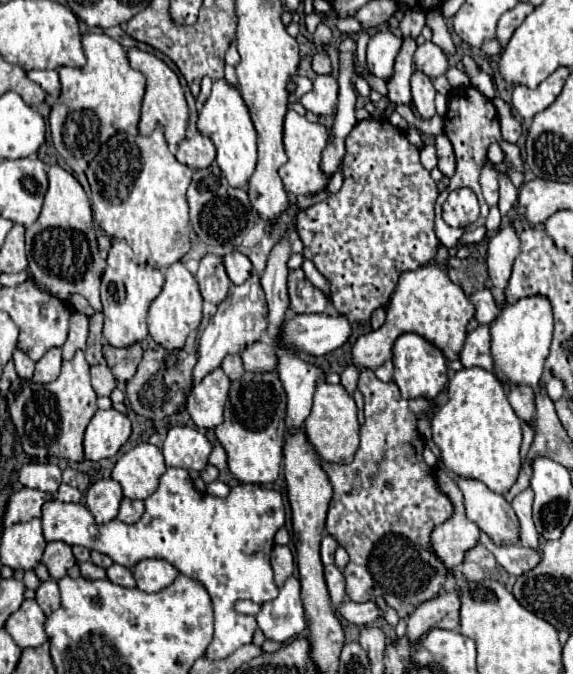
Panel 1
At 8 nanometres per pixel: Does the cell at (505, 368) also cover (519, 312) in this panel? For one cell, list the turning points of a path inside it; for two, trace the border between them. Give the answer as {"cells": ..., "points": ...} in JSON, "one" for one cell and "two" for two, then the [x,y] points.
{"cells":"one","points":[[513,341]]}

